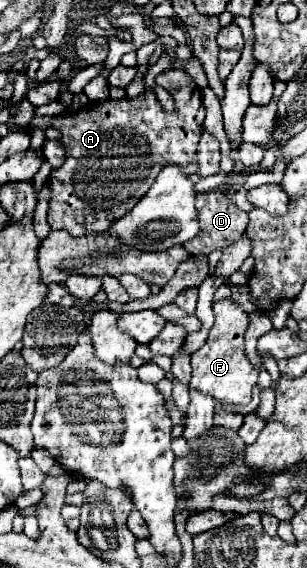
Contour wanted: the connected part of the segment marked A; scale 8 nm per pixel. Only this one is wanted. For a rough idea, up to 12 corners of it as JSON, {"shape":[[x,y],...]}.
{"shape":[[200,88],[154,90],[32,118],[66,150],[48,224],[104,232],[164,166],[196,172]]}

